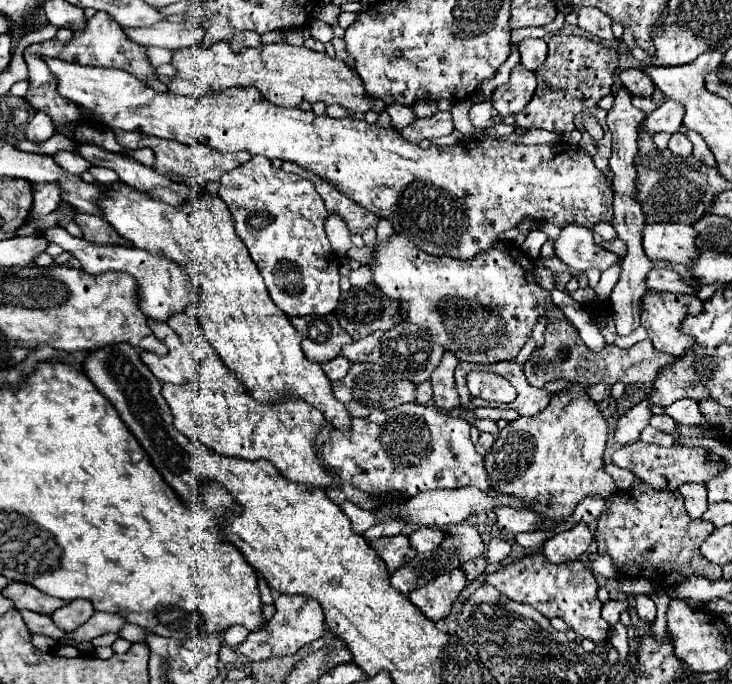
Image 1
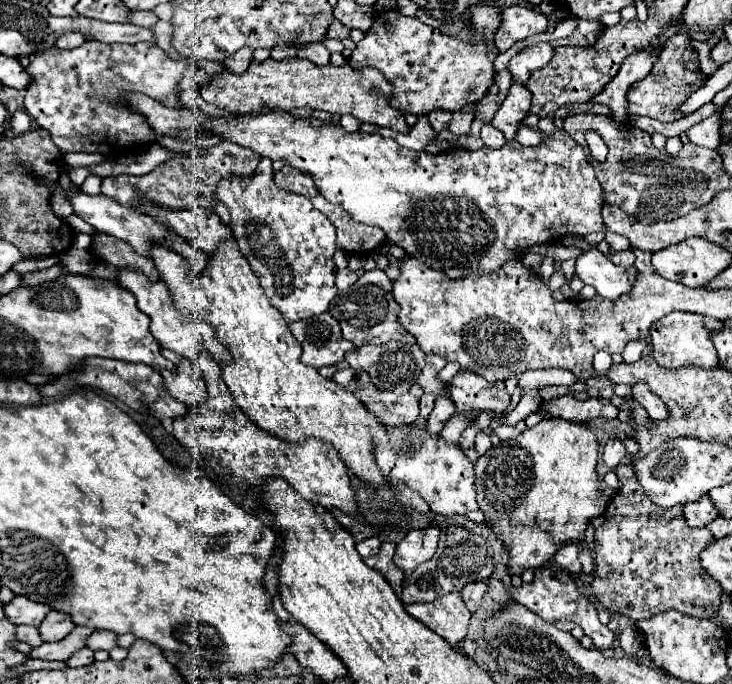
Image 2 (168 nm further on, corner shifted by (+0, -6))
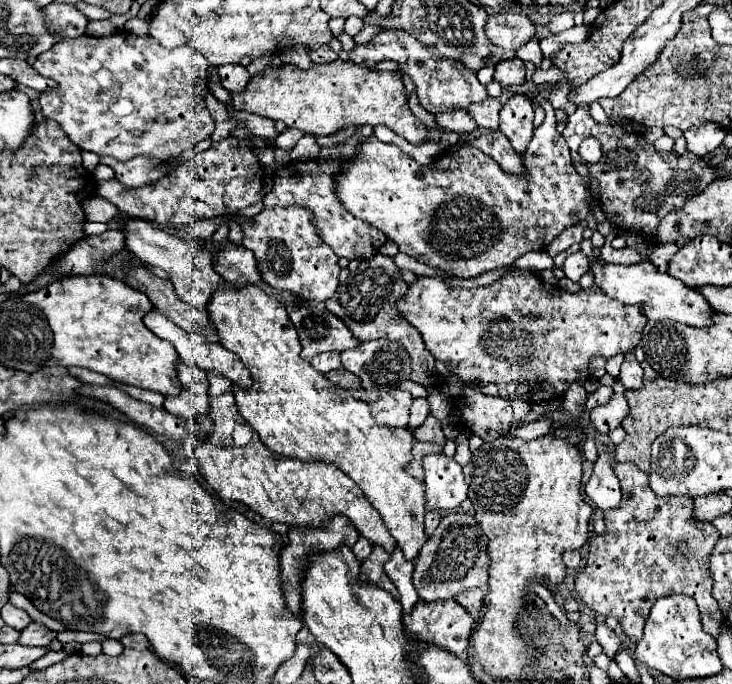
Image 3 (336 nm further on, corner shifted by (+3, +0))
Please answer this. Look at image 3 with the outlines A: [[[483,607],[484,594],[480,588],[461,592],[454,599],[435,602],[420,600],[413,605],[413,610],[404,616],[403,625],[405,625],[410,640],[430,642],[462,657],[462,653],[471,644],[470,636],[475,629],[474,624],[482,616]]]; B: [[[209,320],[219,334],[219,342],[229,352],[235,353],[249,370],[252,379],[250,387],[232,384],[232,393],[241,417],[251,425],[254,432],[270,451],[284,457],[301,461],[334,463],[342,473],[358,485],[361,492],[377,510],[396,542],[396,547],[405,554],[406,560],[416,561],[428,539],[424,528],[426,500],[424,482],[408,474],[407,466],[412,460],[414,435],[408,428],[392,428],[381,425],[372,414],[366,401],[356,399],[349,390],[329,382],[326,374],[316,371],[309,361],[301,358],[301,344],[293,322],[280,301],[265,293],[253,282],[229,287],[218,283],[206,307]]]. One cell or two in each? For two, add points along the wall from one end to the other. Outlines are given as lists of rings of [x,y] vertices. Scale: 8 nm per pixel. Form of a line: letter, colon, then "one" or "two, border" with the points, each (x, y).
A: two, border (455, 598), (465, 610), (476, 620)
B: one

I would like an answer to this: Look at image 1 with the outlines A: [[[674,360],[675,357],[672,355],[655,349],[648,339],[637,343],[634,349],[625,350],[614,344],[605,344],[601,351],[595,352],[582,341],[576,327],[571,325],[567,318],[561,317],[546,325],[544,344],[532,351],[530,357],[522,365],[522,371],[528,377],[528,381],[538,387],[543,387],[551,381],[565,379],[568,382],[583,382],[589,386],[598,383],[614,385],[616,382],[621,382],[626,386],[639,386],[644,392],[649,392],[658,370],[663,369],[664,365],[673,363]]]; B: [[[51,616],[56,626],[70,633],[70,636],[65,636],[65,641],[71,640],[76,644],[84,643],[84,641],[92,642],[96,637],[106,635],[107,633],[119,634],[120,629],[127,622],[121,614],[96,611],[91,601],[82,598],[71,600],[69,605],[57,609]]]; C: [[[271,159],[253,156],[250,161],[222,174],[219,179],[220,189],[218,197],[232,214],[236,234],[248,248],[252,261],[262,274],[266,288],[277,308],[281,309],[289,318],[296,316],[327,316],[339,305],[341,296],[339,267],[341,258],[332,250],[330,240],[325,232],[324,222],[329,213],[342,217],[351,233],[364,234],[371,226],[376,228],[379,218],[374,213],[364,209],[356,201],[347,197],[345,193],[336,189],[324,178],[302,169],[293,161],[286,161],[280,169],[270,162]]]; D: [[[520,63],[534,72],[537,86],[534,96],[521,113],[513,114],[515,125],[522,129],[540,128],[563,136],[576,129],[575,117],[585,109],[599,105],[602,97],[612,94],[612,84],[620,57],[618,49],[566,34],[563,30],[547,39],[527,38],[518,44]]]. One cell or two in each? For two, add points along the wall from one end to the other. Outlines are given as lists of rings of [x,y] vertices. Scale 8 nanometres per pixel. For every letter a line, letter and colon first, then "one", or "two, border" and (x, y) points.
A: one
B: two, border (95, 610), (80, 626), (69, 632)
C: two, border (281, 167), (307, 178), (315, 186), (329, 212)
D: two, border (547, 39), (547, 55), (543, 62), (533, 71)

